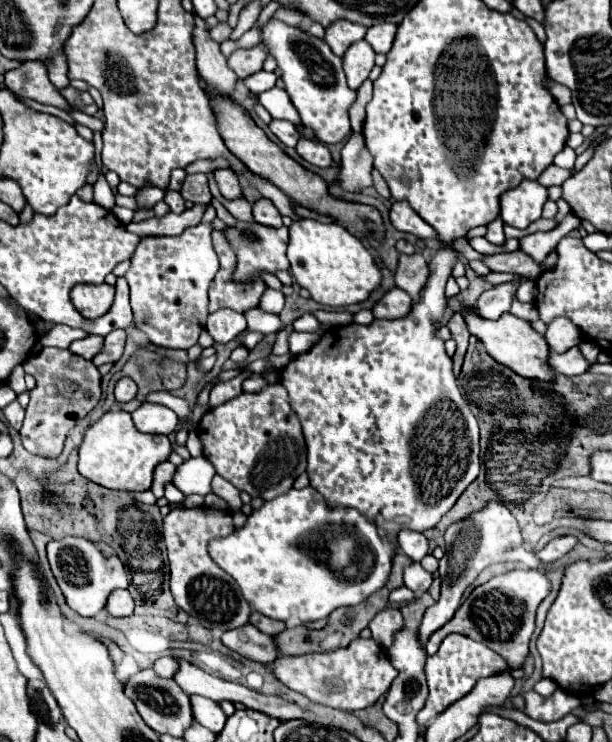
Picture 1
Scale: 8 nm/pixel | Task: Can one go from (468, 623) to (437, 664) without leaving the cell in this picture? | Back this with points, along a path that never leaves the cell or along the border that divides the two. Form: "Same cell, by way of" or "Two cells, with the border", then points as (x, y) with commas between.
Two cells, with the border (428, 657), (437, 653), (441, 642), (449, 634), (464, 634), (477, 642), (486, 644), (491, 650), (500, 654), (508, 662), (509, 670)

